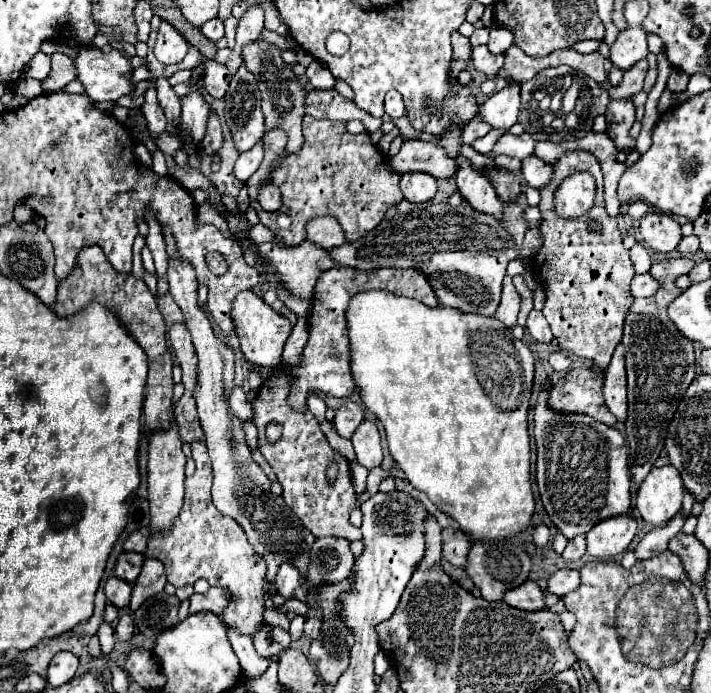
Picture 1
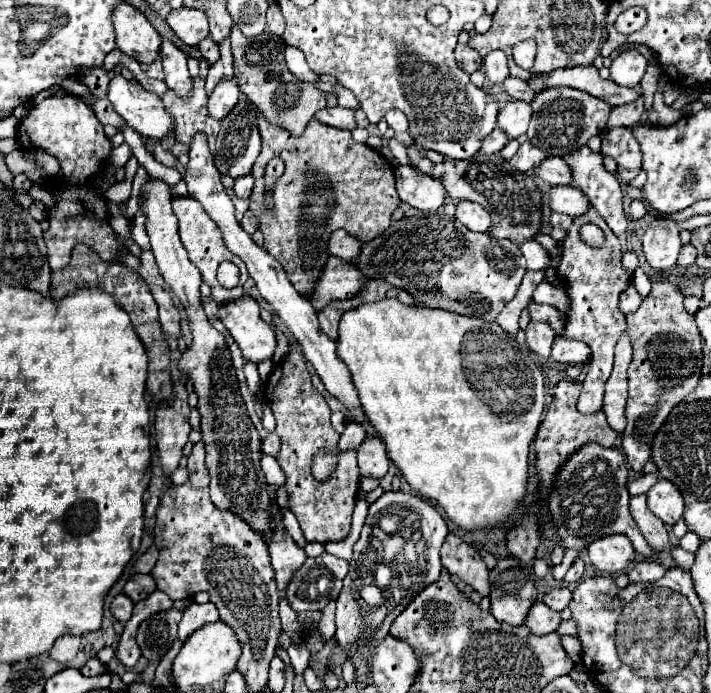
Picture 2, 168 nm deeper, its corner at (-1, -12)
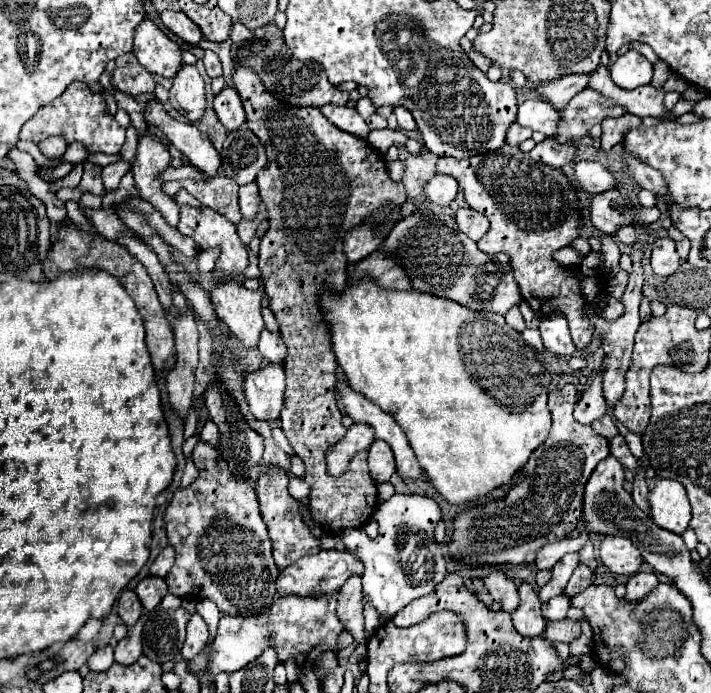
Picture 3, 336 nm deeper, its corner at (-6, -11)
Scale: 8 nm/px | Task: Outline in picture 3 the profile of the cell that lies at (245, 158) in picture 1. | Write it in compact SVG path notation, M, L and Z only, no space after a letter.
M249 183L239 189L239 207L241 207L243 219L255 219L259 203L261 203L261 197L259 197L257 183Z

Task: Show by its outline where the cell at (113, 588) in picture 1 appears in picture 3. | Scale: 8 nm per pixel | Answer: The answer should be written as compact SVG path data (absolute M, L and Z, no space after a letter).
M123 591L121 593L119 603L117 603L117 611L119 611L121 621L127 627L133 627L139 621L139 617L143 615L143 605L141 605L139 597L135 595L135 591Z

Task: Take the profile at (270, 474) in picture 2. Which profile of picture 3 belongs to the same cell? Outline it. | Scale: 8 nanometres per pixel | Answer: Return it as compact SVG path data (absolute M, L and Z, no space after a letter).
M293 477L291 483L289 483L289 493L301 503L301 505L307 505L309 503L309 487L303 479L297 479Z

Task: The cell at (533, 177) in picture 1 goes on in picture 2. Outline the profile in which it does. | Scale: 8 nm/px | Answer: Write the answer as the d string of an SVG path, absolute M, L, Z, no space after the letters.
M552 186L548 194L550 194L550 208L554 212L562 212L562 214L576 218L576 216L584 214L586 208L588 208L588 200L578 188Z

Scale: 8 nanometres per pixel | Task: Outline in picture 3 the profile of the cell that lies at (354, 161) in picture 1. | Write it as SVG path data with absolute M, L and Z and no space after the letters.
M235 65L233 87L243 101L243 107L247 113L247 127L259 137L269 157L269 163L257 175L261 199L267 207L269 223L271 223L267 235L261 239L259 269L265 281L265 293L271 299L271 311L275 313L275 319L279 323L279 333L289 349L283 363L285 375L287 375L287 389L285 389L285 409L281 413L281 425L291 447L297 451L297 455L303 459L307 467L305 481L311 487L309 511L313 519L319 525L331 529L333 533L339 533L347 527L361 527L371 519L377 505L377 483L373 483L367 469L367 450L359 451L351 457L351 463L341 477L331 477L327 473L327 463L325 463L327 451L345 437L347 429L341 425L341 411L335 399L337 397L337 391L335 391L337 361L331 351L329 329L323 323L323 313L319 309L319 291L345 289L345 283L349 279L348 260L343 252L337 252L343 245L343 235L351 227L359 225L365 219L365 215L373 213L381 205L385 203L403 205L407 199L405 187L401 183L391 181L391 177L387 175L385 161L363 139L357 139L351 133L339 131L335 125L331 125L323 117L323 113L317 107L291 107L279 101L267 91L267 87L257 77L257 73L251 71L249 67Z

